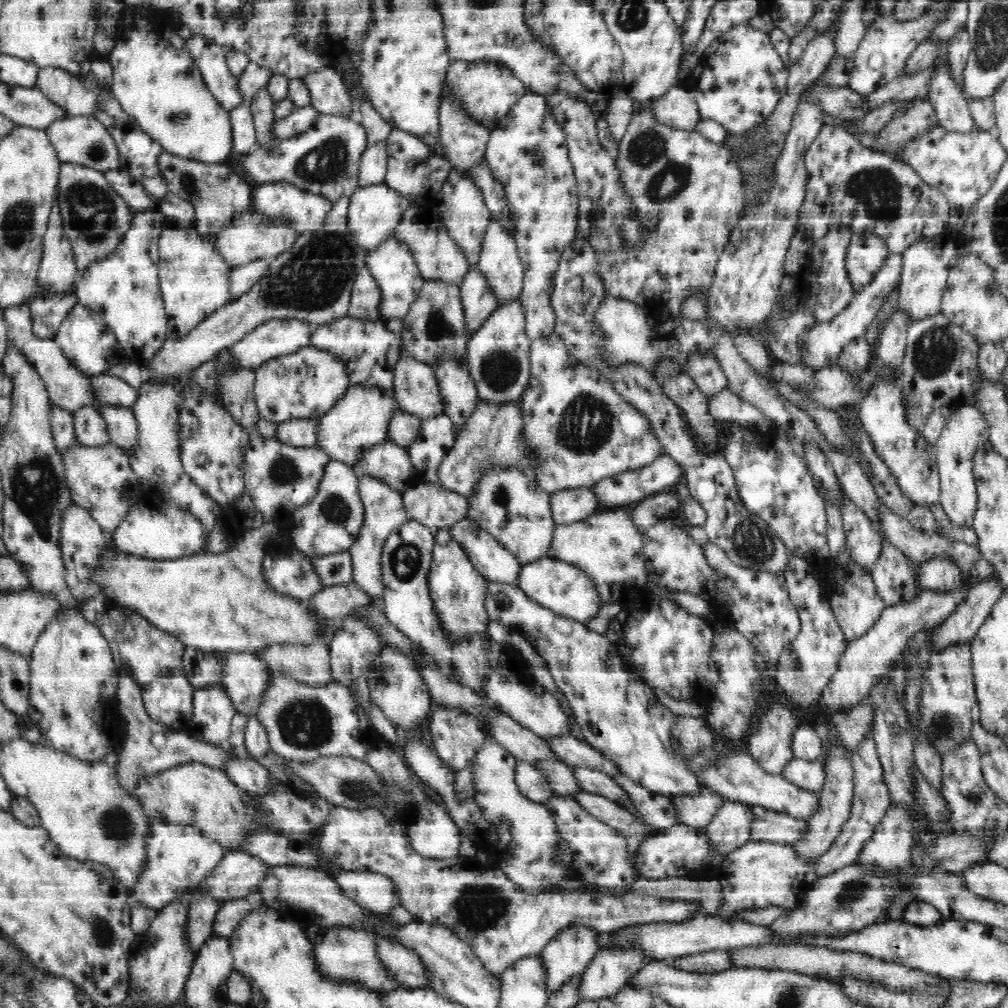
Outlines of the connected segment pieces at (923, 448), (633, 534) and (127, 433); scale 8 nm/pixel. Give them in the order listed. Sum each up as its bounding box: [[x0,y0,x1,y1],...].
[[857,379,941,508],[547,508,648,605],[98,405,138,451]]

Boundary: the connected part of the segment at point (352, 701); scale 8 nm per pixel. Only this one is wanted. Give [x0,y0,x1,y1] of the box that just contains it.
[254,674,380,764]

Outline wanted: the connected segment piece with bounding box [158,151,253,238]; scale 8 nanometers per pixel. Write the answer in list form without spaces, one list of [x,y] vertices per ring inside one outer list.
[[[162,151],[159,155],[161,180],[167,183],[169,195],[178,196],[194,207],[194,226],[196,233],[202,237],[218,234],[236,216],[252,209],[253,190],[227,165],[190,161],[168,151]]]

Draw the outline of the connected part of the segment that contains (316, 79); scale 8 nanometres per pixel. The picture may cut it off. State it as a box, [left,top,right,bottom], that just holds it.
[301,68,354,117]

